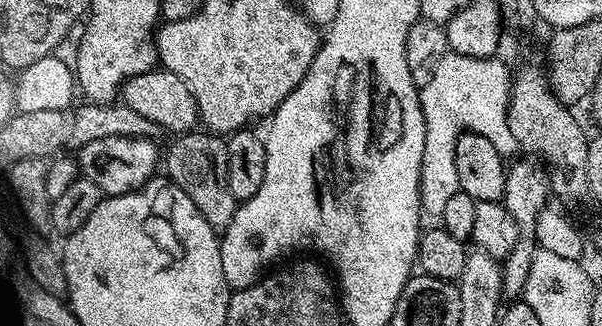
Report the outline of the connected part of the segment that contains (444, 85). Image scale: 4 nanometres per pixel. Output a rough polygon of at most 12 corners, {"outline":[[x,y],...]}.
{"outline":[[445,53],[419,98],[421,202],[440,218],[460,192],[456,140],[503,158],[512,74],[499,57]]}

